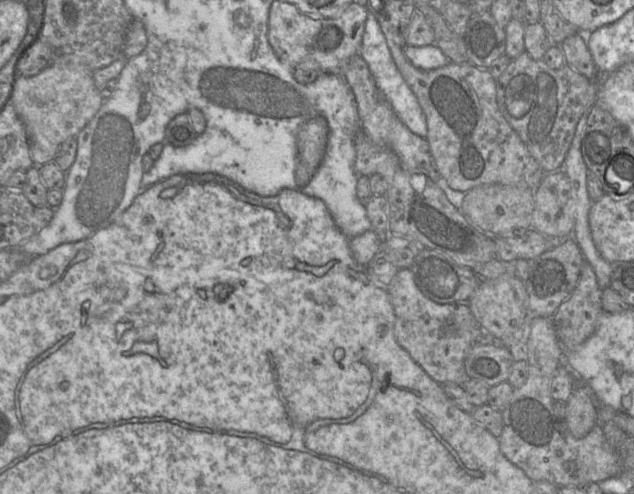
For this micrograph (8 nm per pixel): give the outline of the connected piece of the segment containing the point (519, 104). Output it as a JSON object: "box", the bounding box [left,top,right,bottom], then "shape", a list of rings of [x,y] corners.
{"box":[496,51,597,173],"shape":[[[524,51],[521,55],[519,55],[515,59],[510,60],[505,71],[497,79],[496,100],[501,114],[519,135],[520,139],[527,147],[531,156],[537,161],[537,163],[544,170],[544,172],[550,173],[559,170],[560,166],[562,165],[566,153],[574,137],[576,126],[578,124],[580,117],[585,112],[589,112],[591,107],[597,102],[597,85],[595,85],[593,80],[589,80],[584,75],[580,74],[566,63],[559,69],[552,69],[544,62],[543,59],[534,60],[526,51]]]}

